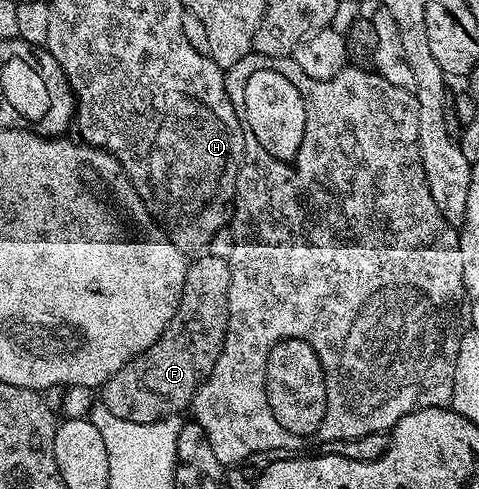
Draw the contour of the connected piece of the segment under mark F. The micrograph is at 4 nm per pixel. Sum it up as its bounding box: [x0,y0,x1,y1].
[99,254,232,424]

